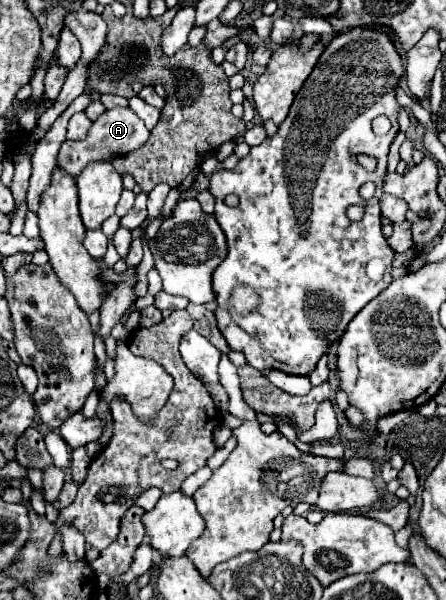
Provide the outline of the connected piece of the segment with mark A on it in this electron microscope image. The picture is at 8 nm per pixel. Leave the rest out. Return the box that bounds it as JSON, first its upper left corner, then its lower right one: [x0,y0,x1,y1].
[58,108,150,176]

